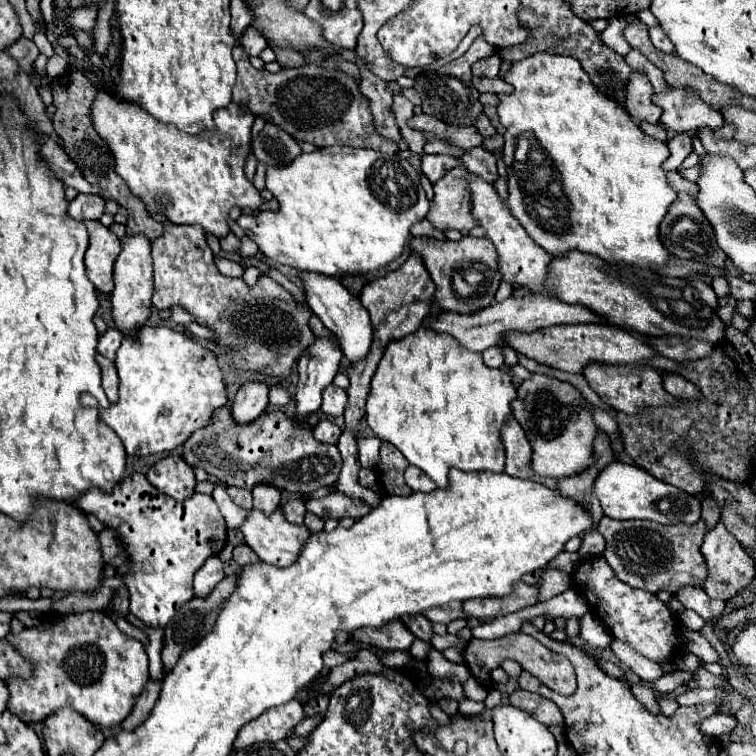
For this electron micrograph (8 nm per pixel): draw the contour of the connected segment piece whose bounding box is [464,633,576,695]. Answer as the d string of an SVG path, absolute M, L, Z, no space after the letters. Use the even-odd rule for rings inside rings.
M510 633L504 635L500 639L492 639L492 641L482 641L482 639L472 639L466 649L464 649L464 661L470 667L472 675L484 685L484 687L492 687L490 681L490 671L500 667L500 663L504 659L514 659L522 665L524 671L530 671L534 677L538 677L544 685L548 685L550 689L562 693L562 695L572 695L576 689L576 677L574 677L574 669L570 665L570 661L566 661L566 657L556 655L552 651L548 651L542 643L538 643L534 637L524 635L524 633Z

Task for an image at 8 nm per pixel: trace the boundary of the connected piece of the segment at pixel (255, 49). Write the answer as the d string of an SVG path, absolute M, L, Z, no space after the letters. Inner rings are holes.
M248 27L246 31L244 31L244 37L242 37L242 47L244 47L244 51L248 53L248 55L252 55L252 57L258 57L266 47L268 47L268 43L262 39L262 35L256 31L256 29L252 29L252 27Z

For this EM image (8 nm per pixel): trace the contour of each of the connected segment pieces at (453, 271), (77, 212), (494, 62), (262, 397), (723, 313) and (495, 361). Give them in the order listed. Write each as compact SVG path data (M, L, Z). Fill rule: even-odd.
M414 237L410 241L410 249L422 255L426 269L430 271L432 281L436 283L436 297L434 301L442 311L454 311L454 313L476 313L490 305L494 305L494 295L500 285L494 245L482 237L462 237L460 241L432 241Z
M78 195L70 207L68 215L76 221L86 221L86 219L100 219L104 213L104 199L100 195Z
M497 53L486 57L486 59L480 59L472 65L472 75L476 77L489 77L494 78L498 77L502 59L498 57Z
M246 383L234 397L230 407L234 421L248 425L256 421L268 405L268 387L264 383Z
M731 294L728 295L728 298L728 303L723 307L718 308L718 316L726 325L731 326L731 319L734 314L737 300Z
M498 347L486 349L486 353L482 353L482 359L488 367L502 367L504 365L504 359L502 359L502 353Z

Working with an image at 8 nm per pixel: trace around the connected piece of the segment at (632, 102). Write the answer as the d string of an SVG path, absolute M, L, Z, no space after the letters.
M634 73L630 77L630 85L628 85L626 109L634 119L656 125L656 123L660 123L662 109L658 109L658 105L654 105L652 95L654 95L654 89L652 89L650 81L646 79L646 75Z

